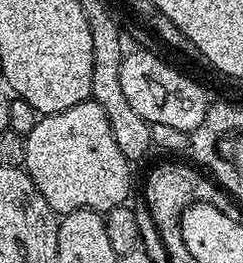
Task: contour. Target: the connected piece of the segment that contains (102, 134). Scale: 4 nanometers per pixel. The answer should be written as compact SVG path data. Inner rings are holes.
M90 99L75 107L67 107L67 111L38 116L34 129L24 134L24 139L23 168L35 183L39 195L47 199L54 213L64 215L77 209L92 209L93 212L104 215L116 205L126 204L130 200L128 197L131 163L123 155L123 151L119 151L119 143L115 143L115 135L111 135L107 115L103 115L103 107L99 107L99 103Z

